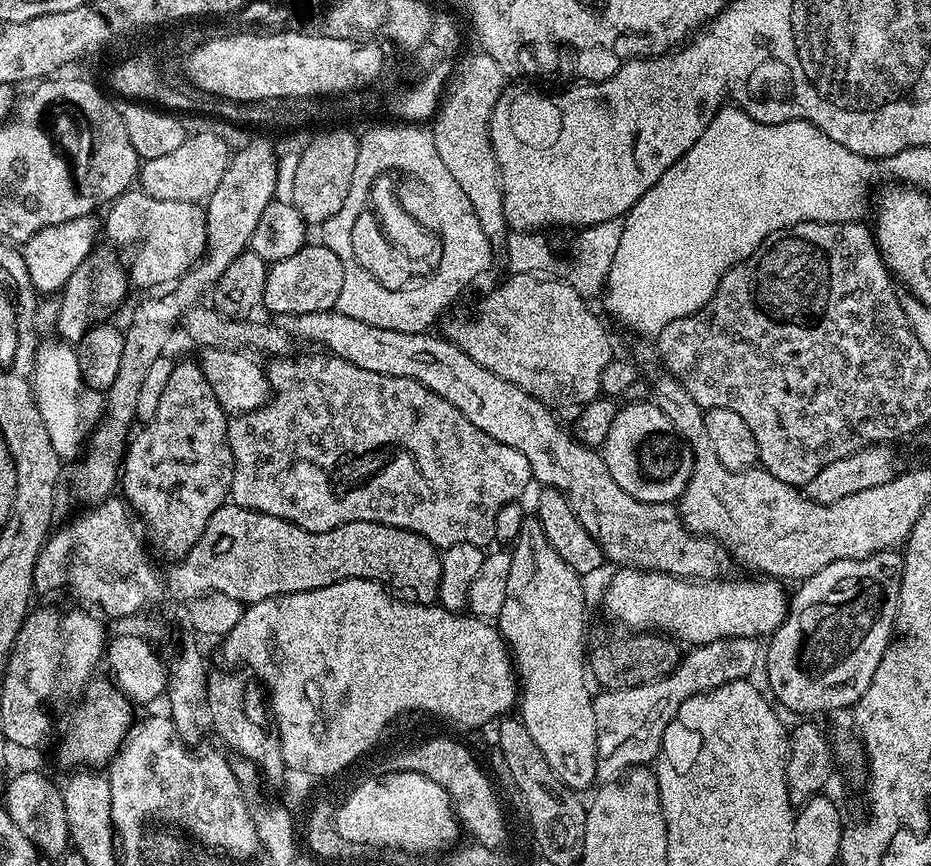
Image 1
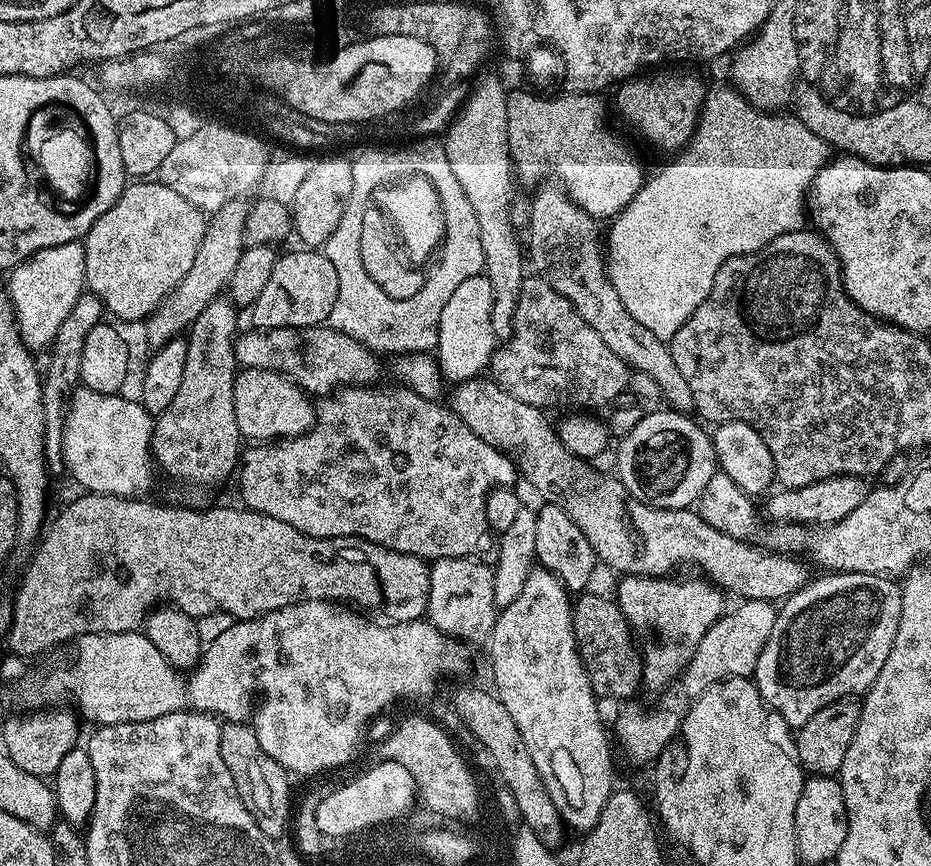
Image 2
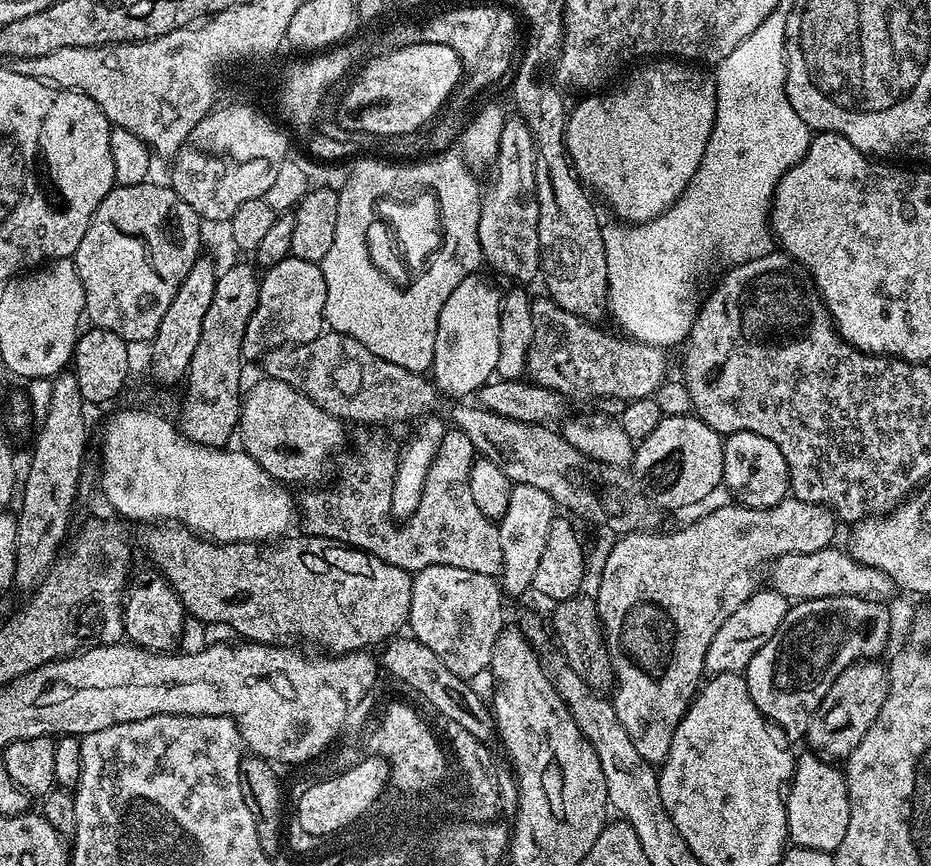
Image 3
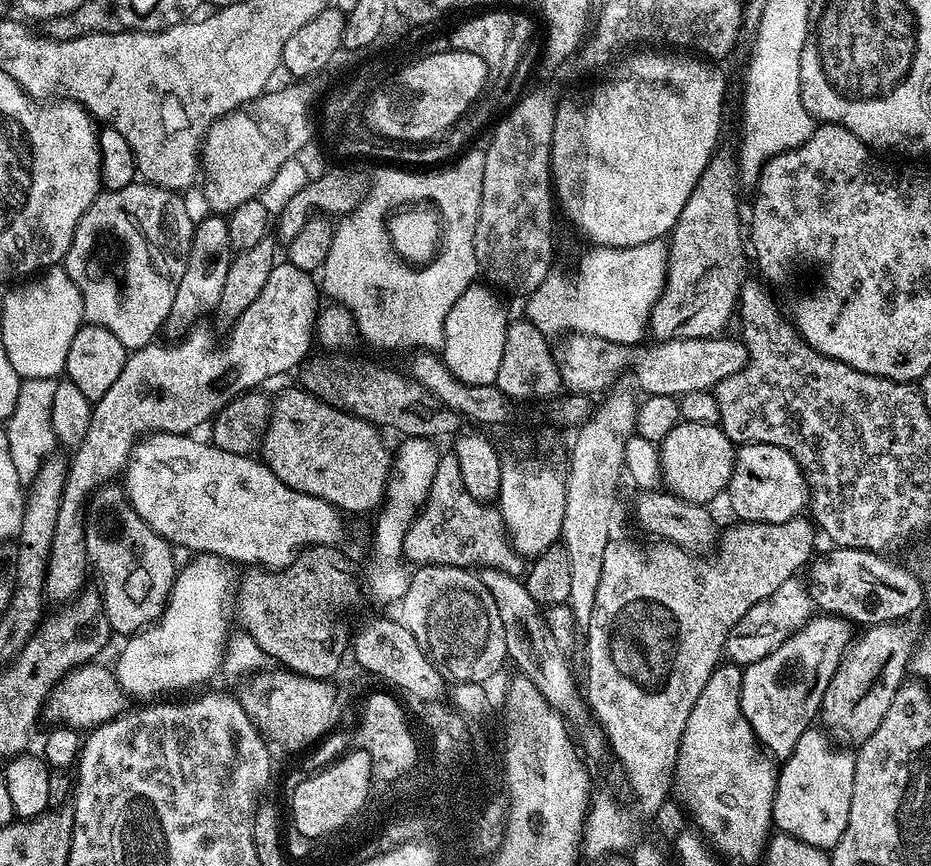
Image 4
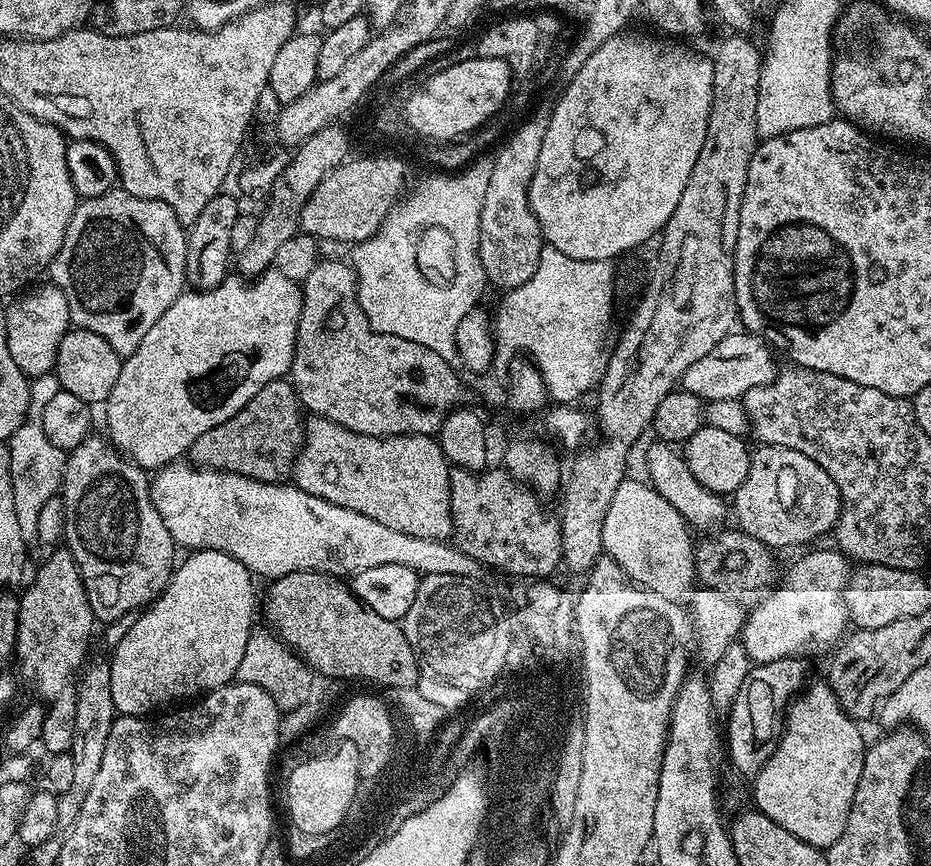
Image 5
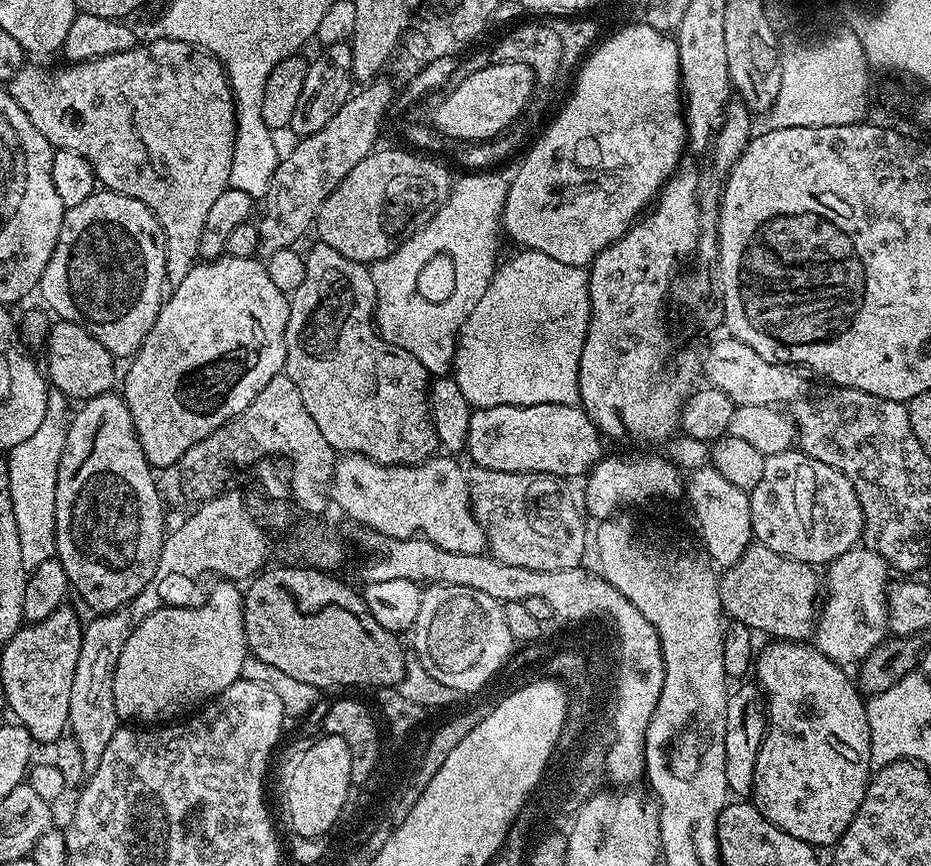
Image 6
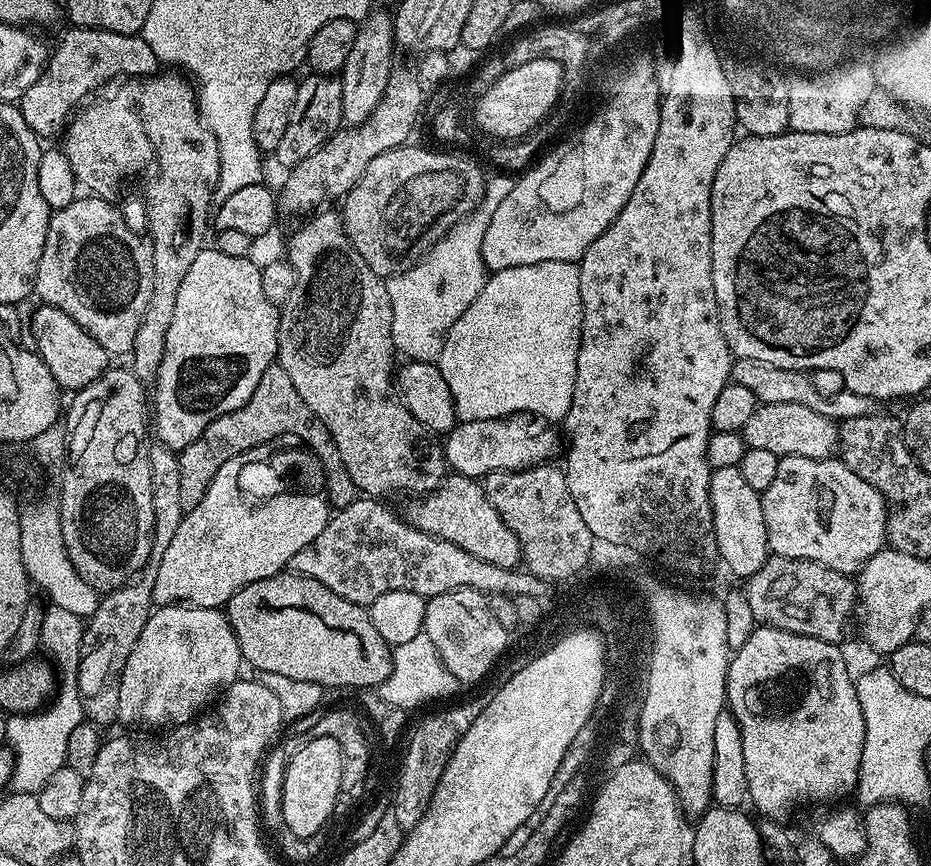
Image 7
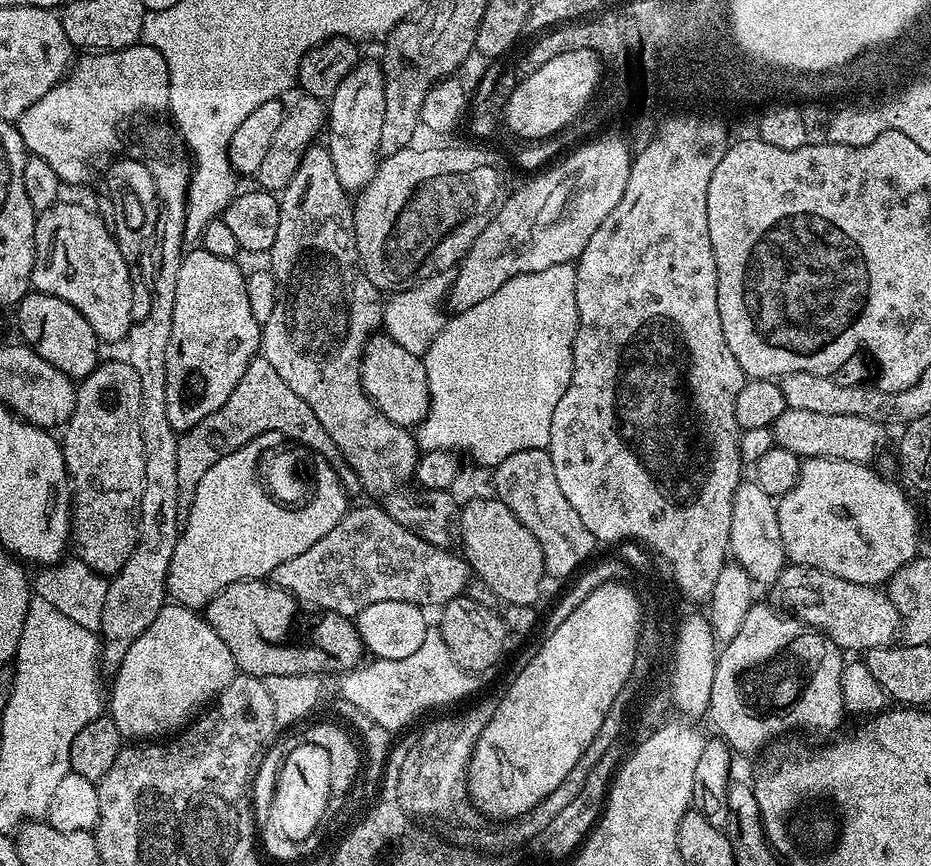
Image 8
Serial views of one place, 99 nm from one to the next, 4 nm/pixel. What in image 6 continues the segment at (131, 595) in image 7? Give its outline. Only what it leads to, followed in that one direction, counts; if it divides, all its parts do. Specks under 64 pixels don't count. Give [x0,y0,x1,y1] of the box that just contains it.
[68,611,134,777]

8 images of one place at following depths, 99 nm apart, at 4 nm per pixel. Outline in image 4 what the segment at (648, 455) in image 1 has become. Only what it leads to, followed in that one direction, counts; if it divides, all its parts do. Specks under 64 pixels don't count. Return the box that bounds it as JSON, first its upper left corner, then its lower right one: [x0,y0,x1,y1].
[658,424,737,506]

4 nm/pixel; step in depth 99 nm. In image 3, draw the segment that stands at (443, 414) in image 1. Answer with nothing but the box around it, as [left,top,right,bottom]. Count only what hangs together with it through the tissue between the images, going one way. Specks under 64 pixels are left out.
[298,430,502,577]

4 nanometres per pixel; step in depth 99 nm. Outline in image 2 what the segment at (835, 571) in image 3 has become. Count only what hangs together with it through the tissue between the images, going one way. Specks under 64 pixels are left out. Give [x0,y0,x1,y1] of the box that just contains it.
[450,378,809,602]

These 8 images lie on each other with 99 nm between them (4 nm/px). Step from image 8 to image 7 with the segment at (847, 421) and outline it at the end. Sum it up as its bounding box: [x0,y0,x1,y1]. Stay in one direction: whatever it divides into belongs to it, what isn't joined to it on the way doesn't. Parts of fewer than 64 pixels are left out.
[742,402,840,460]

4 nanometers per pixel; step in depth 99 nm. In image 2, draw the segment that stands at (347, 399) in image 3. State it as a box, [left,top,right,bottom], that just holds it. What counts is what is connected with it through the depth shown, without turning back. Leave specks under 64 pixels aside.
[234,326,380,398]

